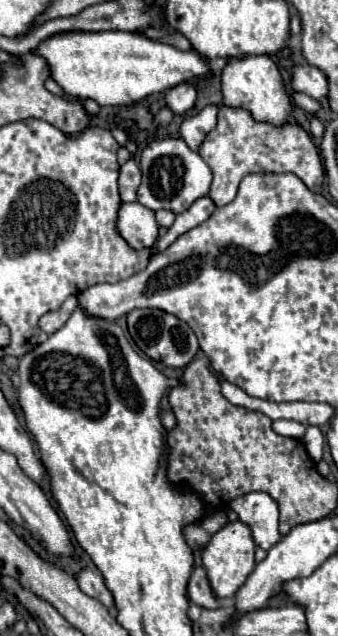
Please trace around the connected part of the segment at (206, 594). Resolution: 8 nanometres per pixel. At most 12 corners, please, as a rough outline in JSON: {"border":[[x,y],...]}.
{"border":[[194,568],[188,598],[202,608],[218,608],[204,568]]}

